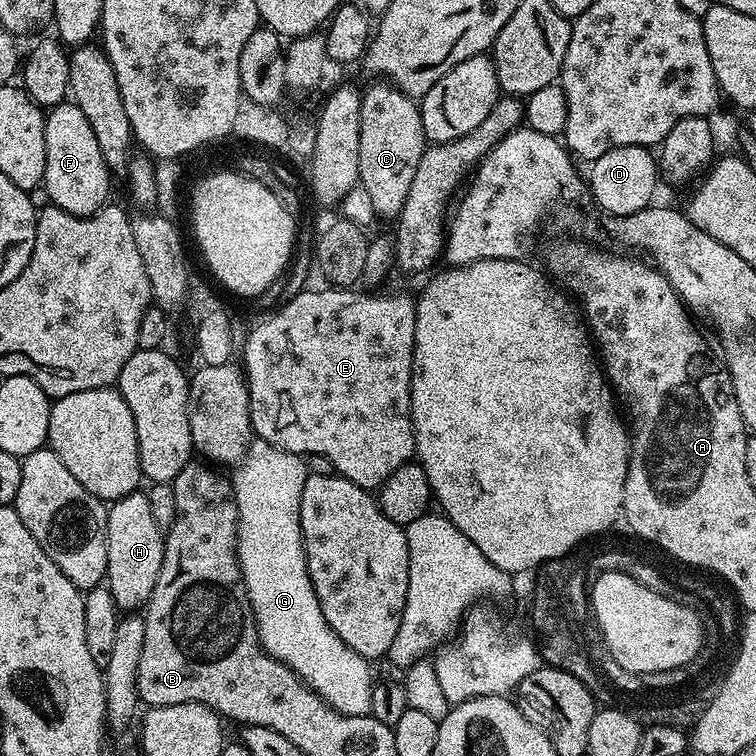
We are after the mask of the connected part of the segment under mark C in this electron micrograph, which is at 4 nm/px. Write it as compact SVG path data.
M378 80L361 93L359 185L366 190L377 217L395 219L405 206L406 195L421 162L427 141L419 105L391 84Z

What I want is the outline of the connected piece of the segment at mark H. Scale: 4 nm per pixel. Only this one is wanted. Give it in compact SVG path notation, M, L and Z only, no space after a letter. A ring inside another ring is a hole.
M137 490L121 500L111 501L106 530L106 586L114 596L117 608L140 610L147 605L162 570L164 537L158 522L154 522L154 514L150 514L150 502L143 491Z

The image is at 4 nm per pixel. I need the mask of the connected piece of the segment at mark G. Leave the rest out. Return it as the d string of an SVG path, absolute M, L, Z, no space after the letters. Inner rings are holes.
M256 438L234 471L230 479L240 519L236 524L236 557L252 603L260 645L278 662L294 669L340 715L369 715L373 665L330 630L306 566L300 525L302 486L306 486L310 474L305 457L283 452Z

